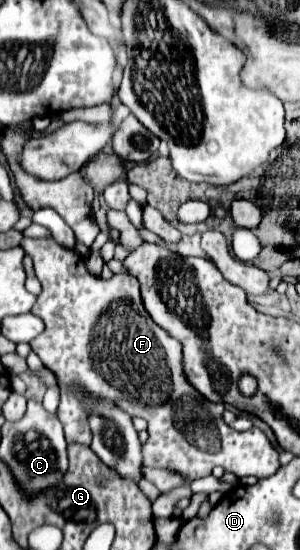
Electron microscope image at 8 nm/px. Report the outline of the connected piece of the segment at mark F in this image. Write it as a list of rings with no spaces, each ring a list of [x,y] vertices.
[[[23,238],[21,246],[27,254],[33,256],[35,274],[41,282],[41,294],[37,296],[31,312],[45,322],[45,330],[37,338],[33,338],[29,346],[33,352],[37,352],[41,362],[57,374],[63,384],[57,416],[63,424],[63,432],[69,444],[91,444],[87,414],[79,406],[79,400],[75,400],[75,396],[65,390],[69,384],[81,382],[89,394],[115,400],[131,416],[141,416],[149,422],[149,440],[143,454],[145,466],[167,468],[183,476],[187,484],[197,478],[209,476],[215,466],[223,466],[227,472],[235,472],[239,478],[267,478],[279,470],[279,454],[259,428],[251,428],[247,432],[237,432],[229,428],[221,418],[223,410],[217,410],[213,402],[203,400],[203,396],[189,386],[181,372],[179,348],[173,348],[173,342],[167,342],[167,332],[159,328],[143,308],[137,278],[133,278],[131,274],[115,274],[111,280],[95,278],[89,274],[85,262],[75,250],[63,248],[53,238]]]

